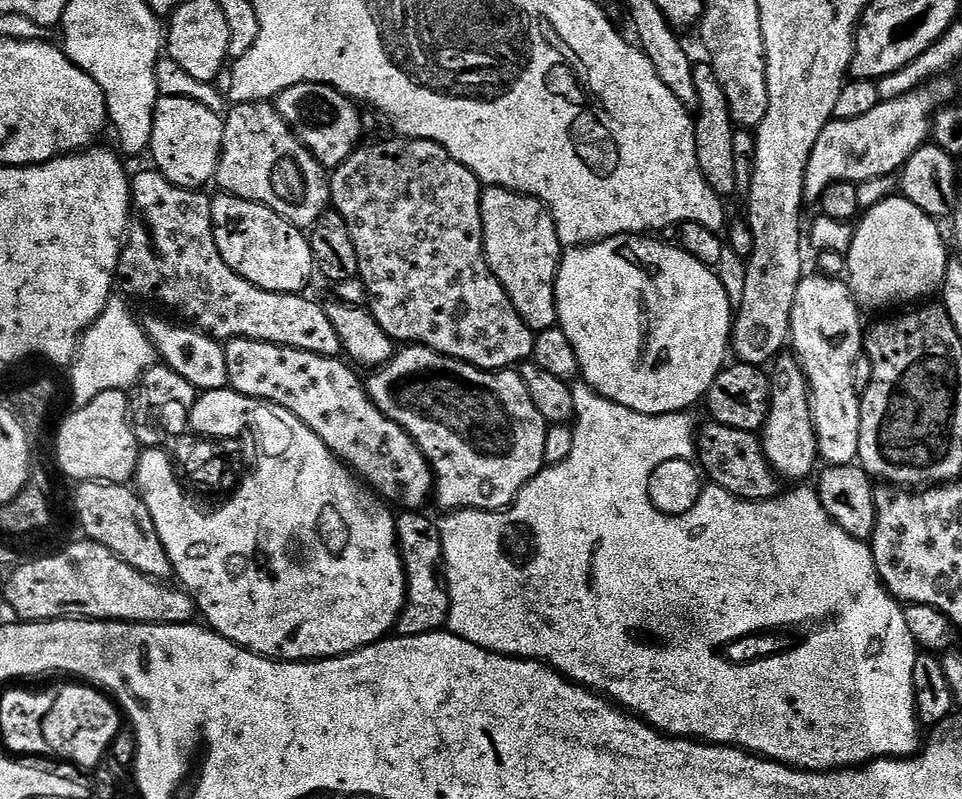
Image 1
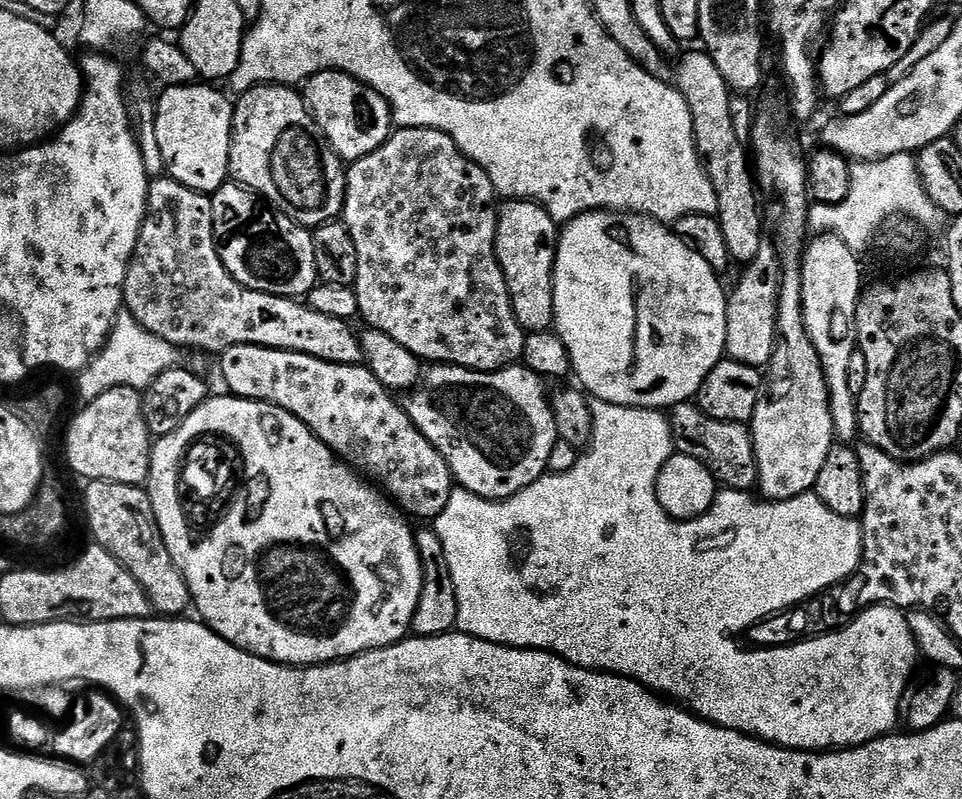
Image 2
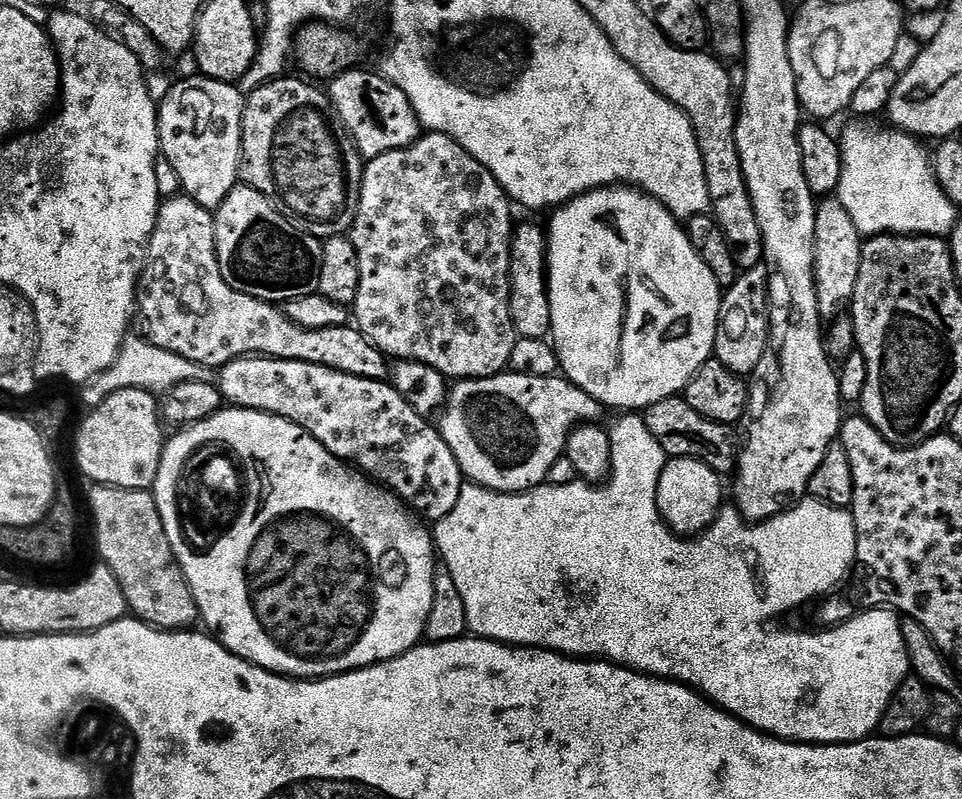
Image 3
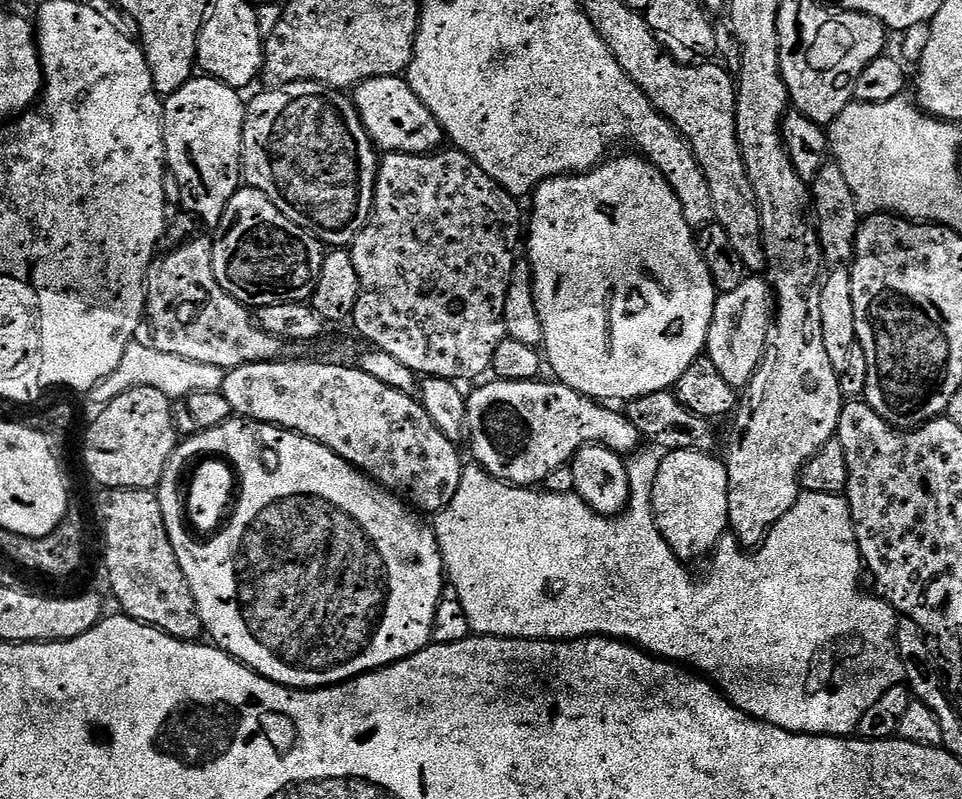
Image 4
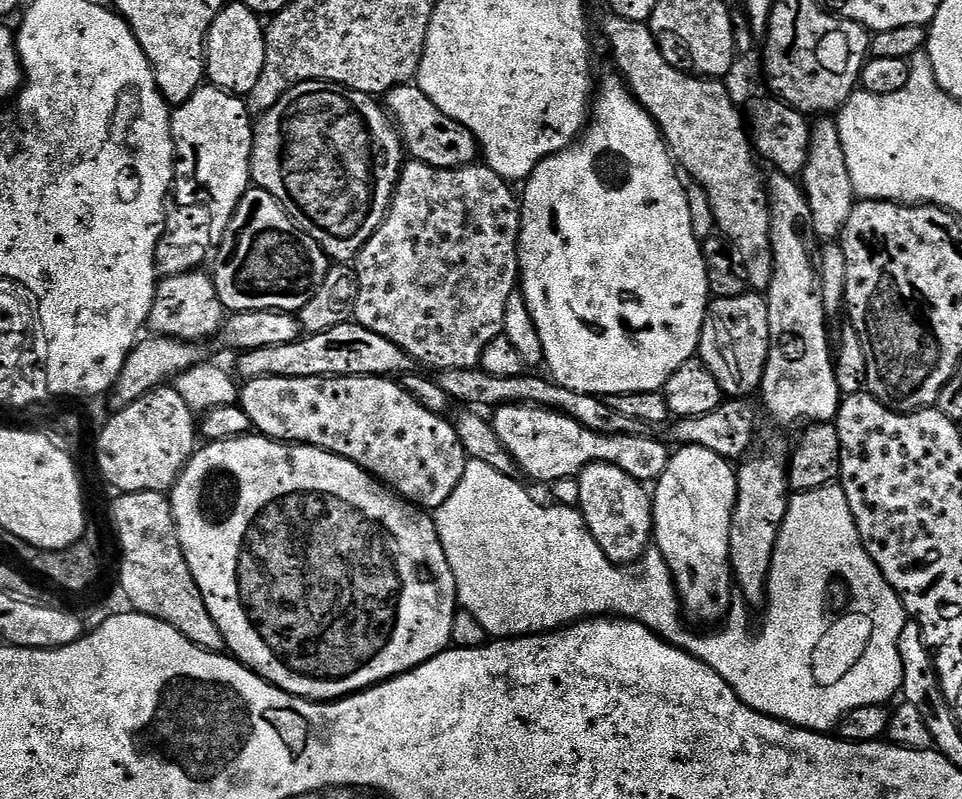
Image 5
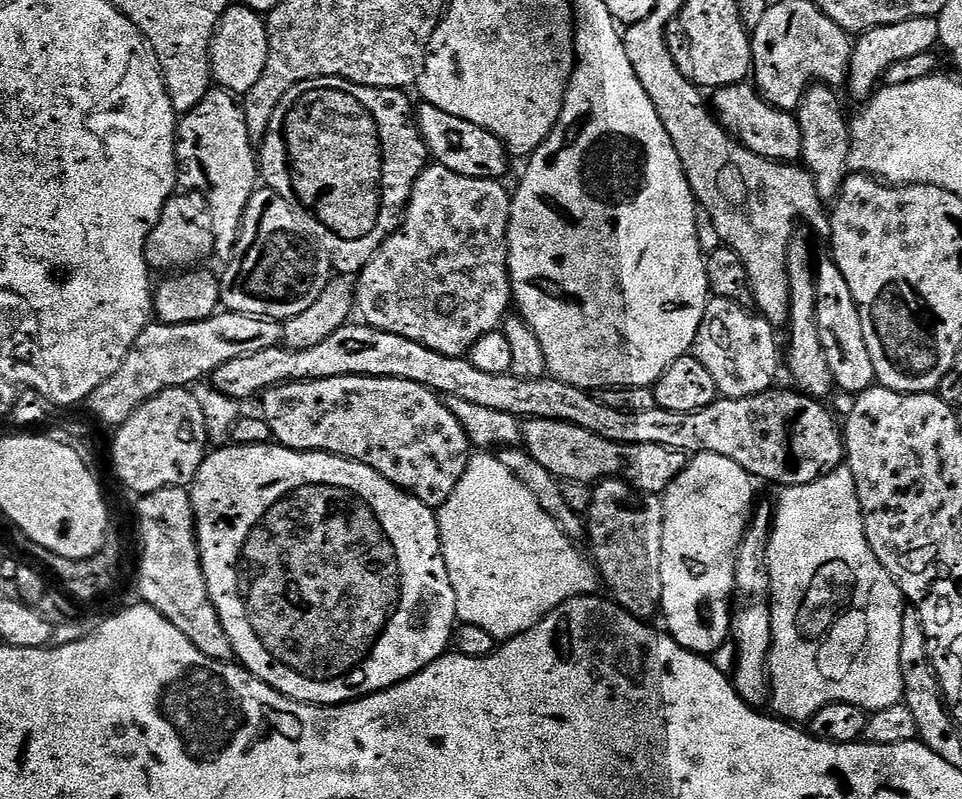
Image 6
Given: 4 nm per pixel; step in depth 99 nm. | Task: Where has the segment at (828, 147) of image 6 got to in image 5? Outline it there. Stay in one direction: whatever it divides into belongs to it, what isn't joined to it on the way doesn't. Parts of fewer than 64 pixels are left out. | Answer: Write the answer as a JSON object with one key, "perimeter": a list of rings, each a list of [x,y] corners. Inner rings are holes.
{"perimeter":[[[820,118],[811,125],[810,150],[802,173],[804,196],[810,202],[810,218],[821,241],[835,241],[850,218],[850,210],[858,202],[854,186],[850,182],[850,170],[846,166],[846,154],[842,151],[842,138],[838,138],[835,119]]]}

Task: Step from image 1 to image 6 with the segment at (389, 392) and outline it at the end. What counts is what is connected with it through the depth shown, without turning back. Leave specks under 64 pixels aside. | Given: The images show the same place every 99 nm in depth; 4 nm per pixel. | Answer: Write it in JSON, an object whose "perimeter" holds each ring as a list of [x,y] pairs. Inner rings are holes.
{"perimeter":[[[530,420],[522,428],[522,444],[528,453],[550,474],[554,474],[560,480],[577,480],[583,484],[592,486],[601,480],[623,477],[641,494],[662,494],[674,482],[674,478],[686,466],[685,453],[667,448],[666,446],[654,446],[653,444],[619,444],[610,442],[606,438],[598,438],[598,434],[590,434],[590,430],[582,430],[573,424],[567,424],[561,420]]]}

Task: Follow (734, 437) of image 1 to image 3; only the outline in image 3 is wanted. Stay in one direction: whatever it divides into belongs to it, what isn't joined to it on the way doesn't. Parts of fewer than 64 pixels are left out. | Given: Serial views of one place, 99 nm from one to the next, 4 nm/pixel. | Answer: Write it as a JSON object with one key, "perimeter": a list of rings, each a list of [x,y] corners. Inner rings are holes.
{"perimeter":[[[683,395],[671,396],[662,402],[654,402],[654,406],[643,409],[646,430],[654,434],[654,442],[662,446],[665,457],[679,458],[689,456],[691,460],[700,460],[710,466],[721,478],[728,478],[736,471],[738,459],[738,440],[731,436],[729,425],[719,424],[713,420],[702,418],[698,410],[694,410],[684,401]]]}

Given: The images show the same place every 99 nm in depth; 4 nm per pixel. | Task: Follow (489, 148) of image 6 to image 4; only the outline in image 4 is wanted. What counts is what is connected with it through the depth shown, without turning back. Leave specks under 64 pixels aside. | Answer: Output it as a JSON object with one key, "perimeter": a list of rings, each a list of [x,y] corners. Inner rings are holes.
{"perimeter":[[[403,75],[375,76],[356,85],[354,103],[362,122],[368,131],[368,137],[381,153],[409,152],[427,156],[445,143],[444,128],[430,114],[428,107],[414,94]]]}

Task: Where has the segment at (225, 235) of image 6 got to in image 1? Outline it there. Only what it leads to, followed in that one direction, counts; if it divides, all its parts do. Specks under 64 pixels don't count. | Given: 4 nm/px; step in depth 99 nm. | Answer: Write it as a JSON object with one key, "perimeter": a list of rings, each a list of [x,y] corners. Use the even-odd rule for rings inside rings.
{"perimeter":[[[161,96],[156,104],[154,114],[154,130],[152,131],[152,146],[150,157],[154,163],[155,171],[161,172],[172,184],[179,188],[203,189],[203,184],[212,184],[216,175],[216,167],[220,161],[222,150],[222,134],[224,133],[224,122],[221,113],[210,110],[190,98],[170,98]]]}

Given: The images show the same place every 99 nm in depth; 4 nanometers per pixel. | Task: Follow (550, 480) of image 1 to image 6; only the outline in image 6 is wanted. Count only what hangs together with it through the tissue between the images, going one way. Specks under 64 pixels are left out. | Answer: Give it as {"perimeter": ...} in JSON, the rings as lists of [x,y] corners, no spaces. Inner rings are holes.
{"perimeter":[[[476,454],[471,457],[458,482],[454,494],[438,510],[440,522],[440,549],[450,574],[450,586],[454,586],[456,618],[460,624],[482,626],[498,642],[512,640],[518,634],[528,632],[550,610],[575,596],[587,596],[598,588],[595,563],[579,552],[574,541],[534,502],[534,494],[502,466],[492,454]],[[841,466],[832,472],[827,472],[824,476],[819,476],[814,482],[784,488],[781,493],[780,501],[775,501],[774,504],[772,537],[768,551],[768,569],[772,583],[772,649],[768,655],[771,711],[777,717],[789,722],[808,722],[811,721],[815,712],[822,710],[822,706],[833,704],[836,700],[863,708],[869,714],[901,703],[904,700],[904,679],[902,678],[900,655],[902,654],[902,622],[906,601],[903,591],[894,582],[894,578],[890,578],[882,562],[874,558],[874,550],[870,550],[870,542],[866,542],[854,474],[847,466]]]}

